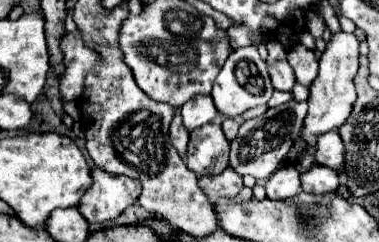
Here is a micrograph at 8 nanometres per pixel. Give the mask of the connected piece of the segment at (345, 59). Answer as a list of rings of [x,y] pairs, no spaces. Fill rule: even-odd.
[[[345,32],[335,34],[331,38],[331,42],[327,44],[321,60],[319,60],[319,76],[311,84],[311,94],[307,100],[309,112],[307,112],[303,134],[301,134],[307,148],[297,156],[297,160],[293,164],[301,174],[307,172],[307,168],[311,168],[315,164],[315,140],[317,140],[317,136],[321,136],[323,132],[339,130],[347,122],[347,116],[351,116],[351,108],[357,100],[357,90],[353,84],[357,68],[359,68],[359,40],[357,40],[357,36],[345,34]]]

